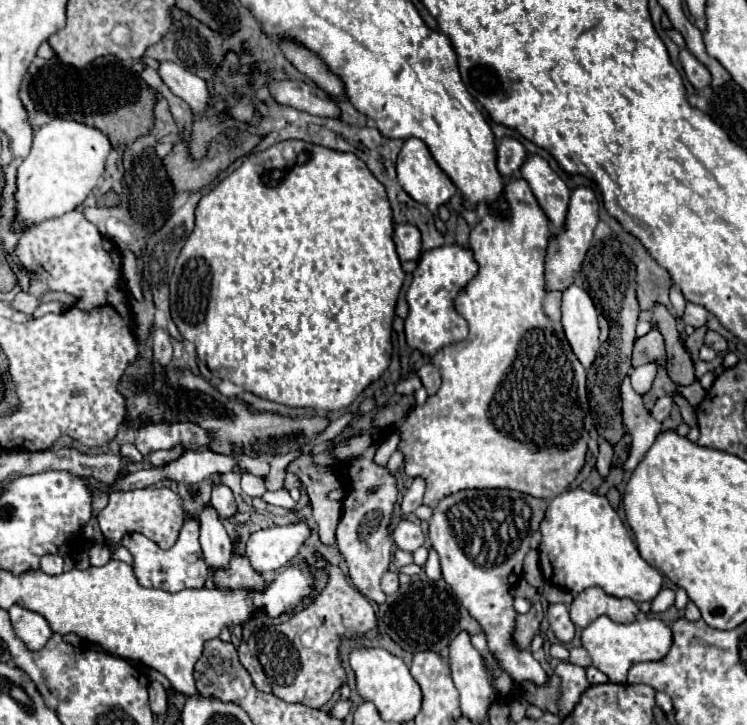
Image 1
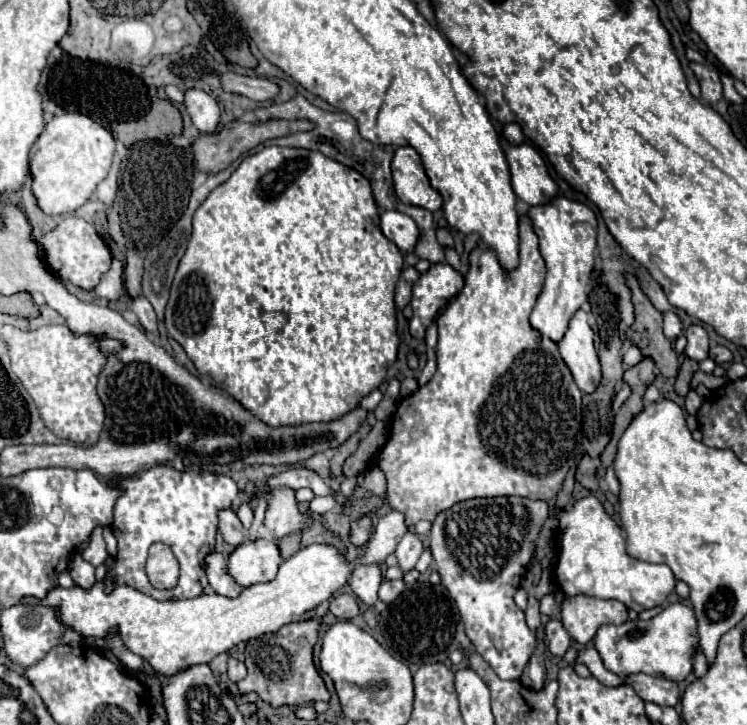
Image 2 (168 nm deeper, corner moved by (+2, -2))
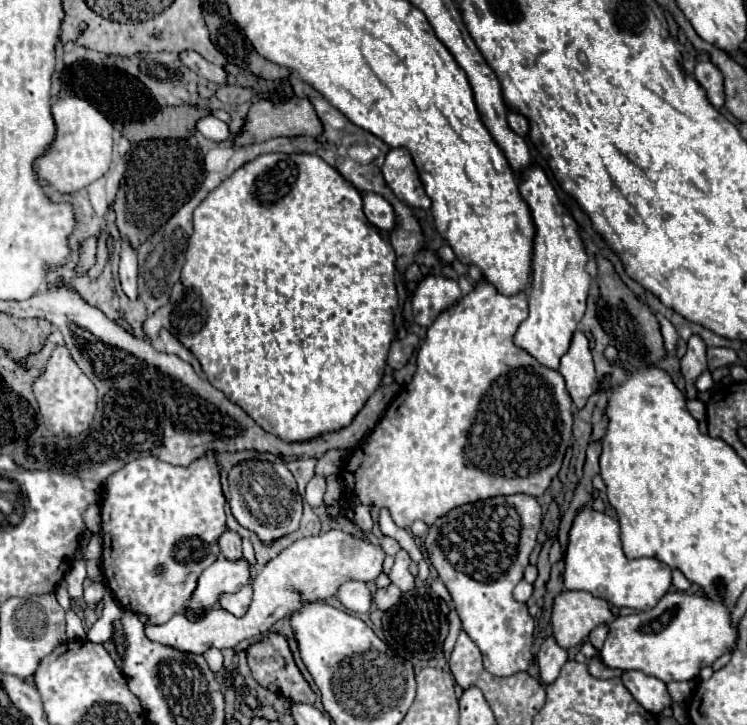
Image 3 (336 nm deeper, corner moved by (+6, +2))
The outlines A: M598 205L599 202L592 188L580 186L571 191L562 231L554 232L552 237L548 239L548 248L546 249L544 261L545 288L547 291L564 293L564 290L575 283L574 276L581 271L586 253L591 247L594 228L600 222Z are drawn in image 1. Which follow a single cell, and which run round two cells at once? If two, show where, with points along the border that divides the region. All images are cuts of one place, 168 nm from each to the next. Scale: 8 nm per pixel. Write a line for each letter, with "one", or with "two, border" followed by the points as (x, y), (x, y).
A: one

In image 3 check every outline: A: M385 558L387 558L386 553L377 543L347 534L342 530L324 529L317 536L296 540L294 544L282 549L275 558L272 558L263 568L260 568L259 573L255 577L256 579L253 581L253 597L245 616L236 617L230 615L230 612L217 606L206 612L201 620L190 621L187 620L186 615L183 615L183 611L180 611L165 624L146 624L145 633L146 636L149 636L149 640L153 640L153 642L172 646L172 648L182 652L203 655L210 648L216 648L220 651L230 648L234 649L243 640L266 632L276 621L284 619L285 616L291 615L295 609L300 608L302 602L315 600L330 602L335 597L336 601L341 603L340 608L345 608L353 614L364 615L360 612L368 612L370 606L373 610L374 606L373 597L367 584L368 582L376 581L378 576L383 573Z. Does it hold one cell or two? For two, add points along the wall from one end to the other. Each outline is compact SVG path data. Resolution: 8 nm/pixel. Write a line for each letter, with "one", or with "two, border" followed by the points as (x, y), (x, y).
A: two, border (366, 584), (358, 579), (347, 579), (337, 588), (335, 596)

